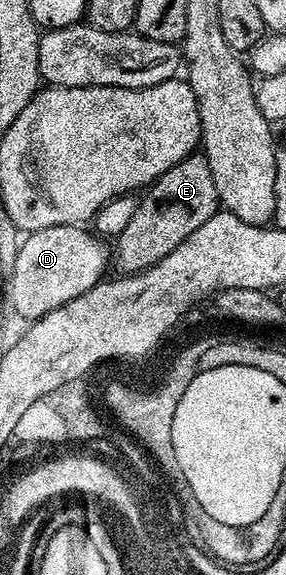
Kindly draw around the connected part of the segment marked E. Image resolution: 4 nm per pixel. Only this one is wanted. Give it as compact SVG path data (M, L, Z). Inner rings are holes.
M203 154L187 156L182 162L170 166L136 200L136 209L130 222L114 240L114 268L120 274L141 272L166 258L170 250L182 246L202 222L206 222L221 207L214 178L210 174L208 159Z

